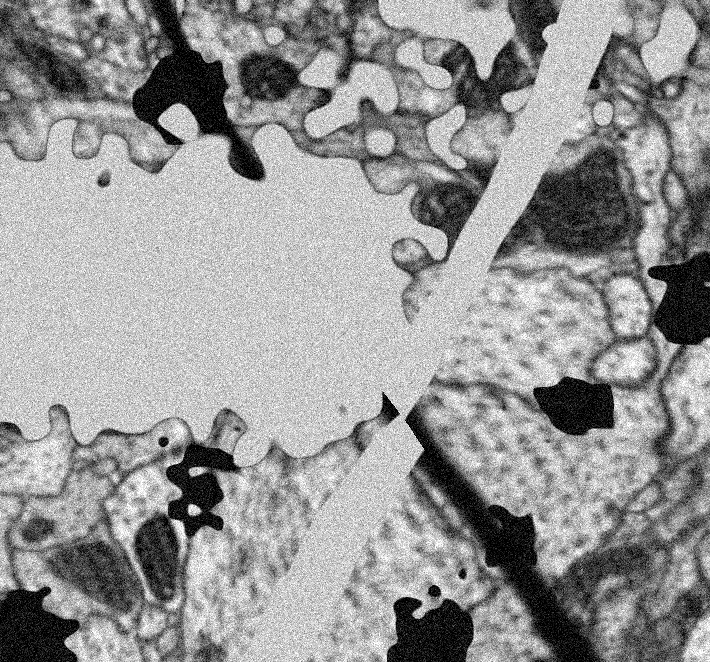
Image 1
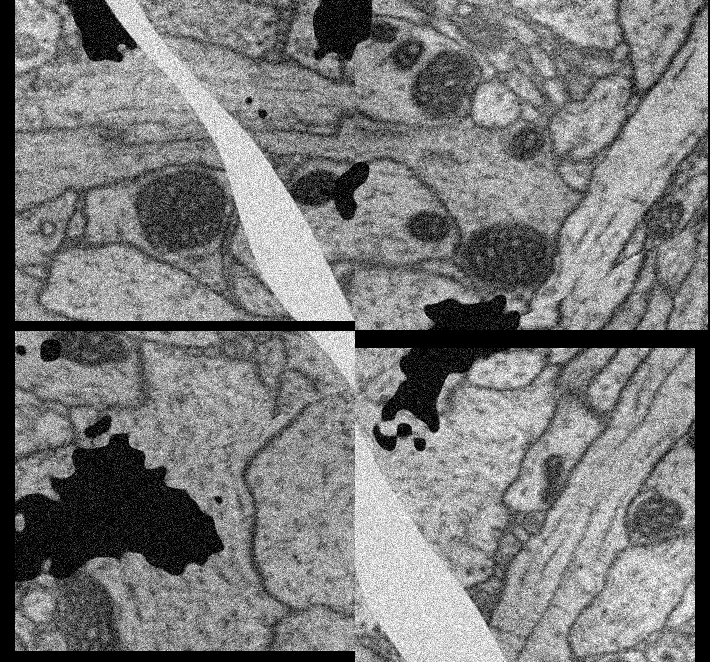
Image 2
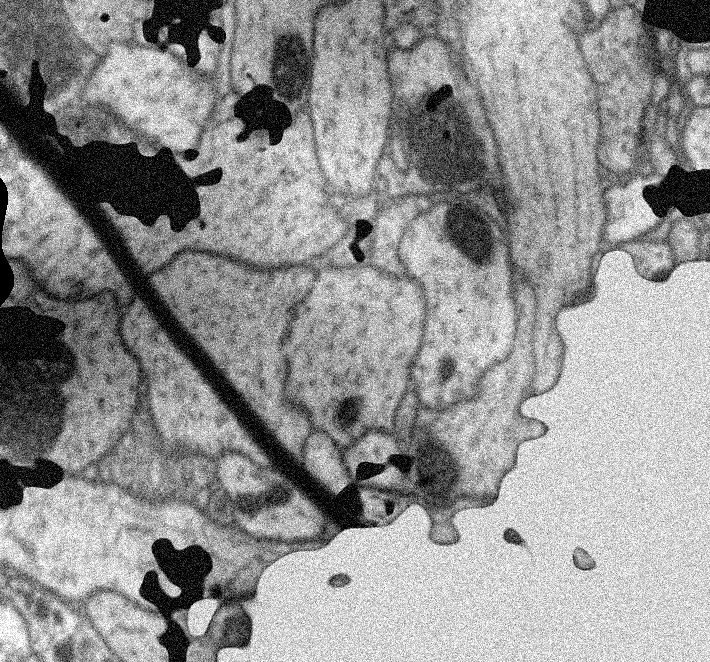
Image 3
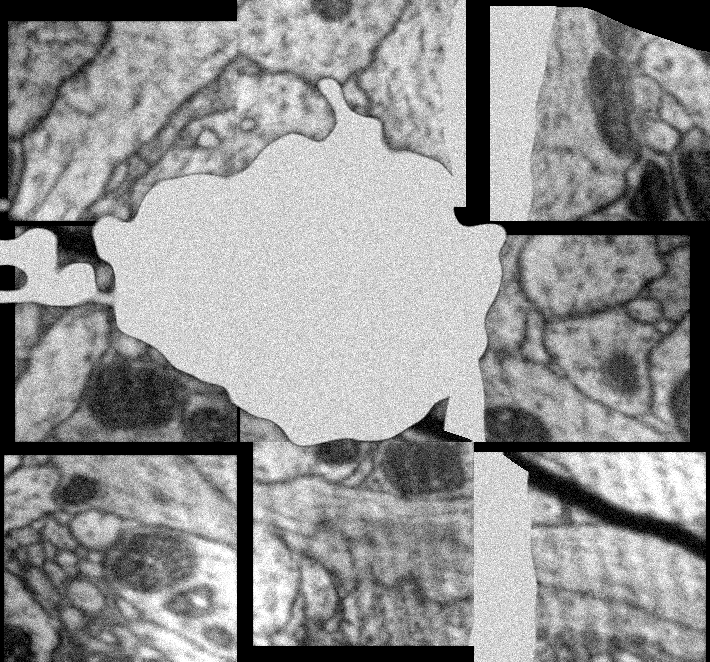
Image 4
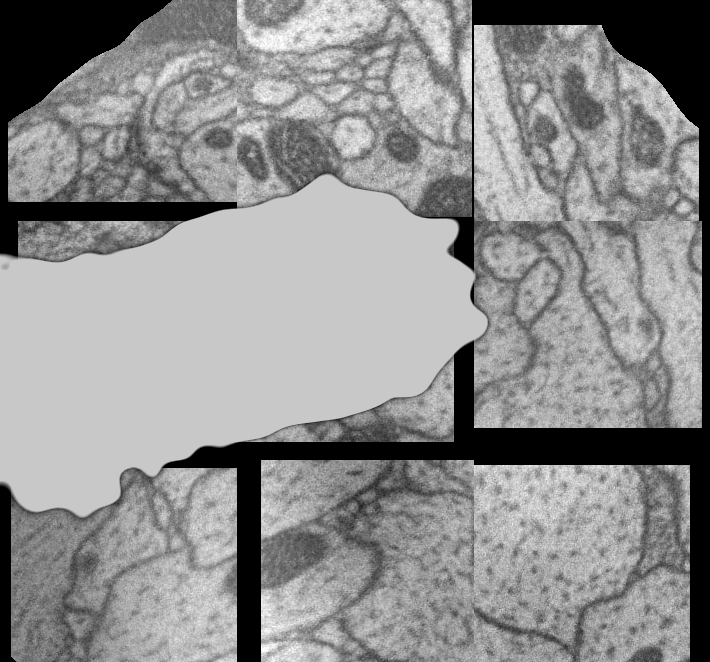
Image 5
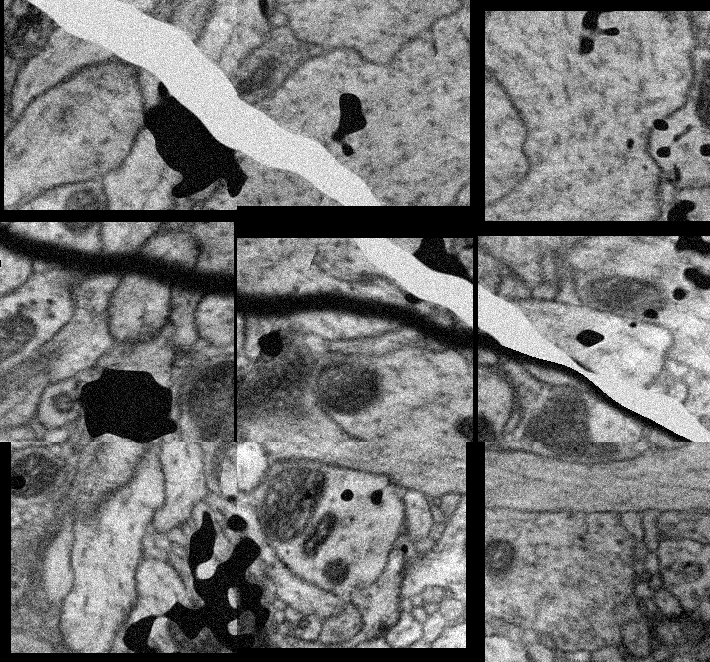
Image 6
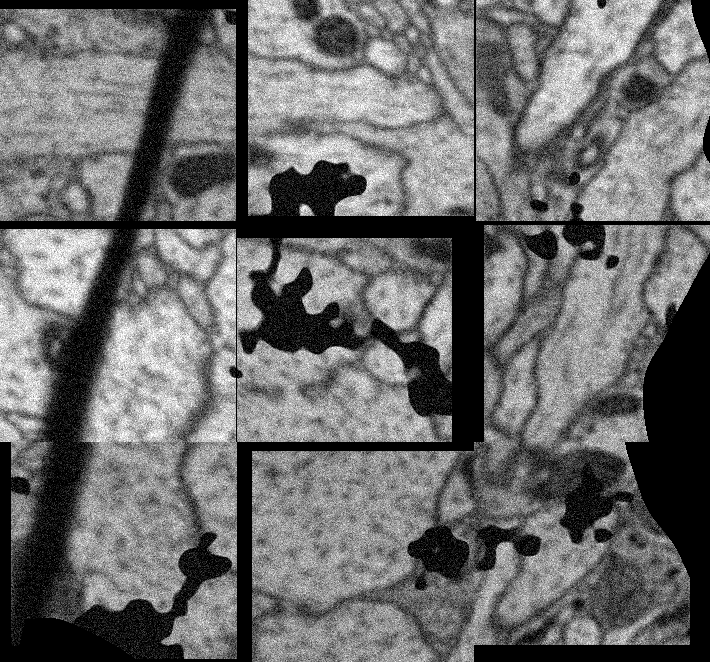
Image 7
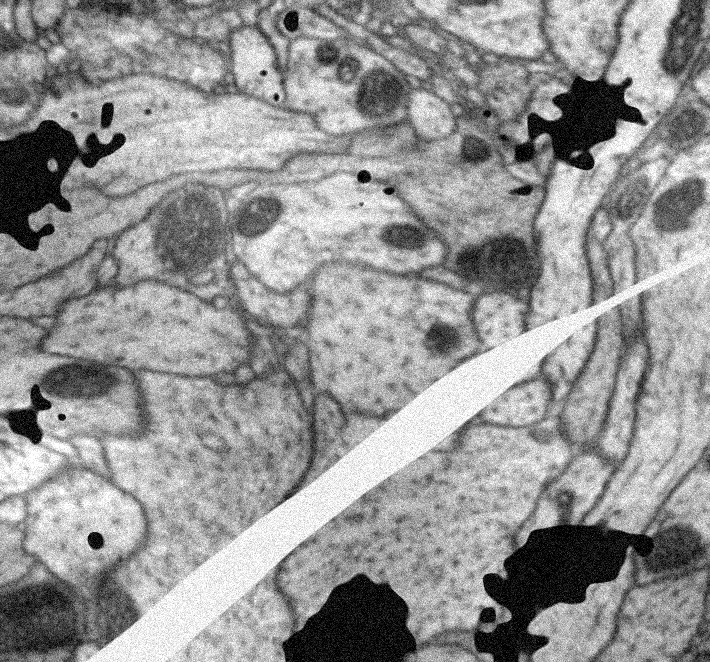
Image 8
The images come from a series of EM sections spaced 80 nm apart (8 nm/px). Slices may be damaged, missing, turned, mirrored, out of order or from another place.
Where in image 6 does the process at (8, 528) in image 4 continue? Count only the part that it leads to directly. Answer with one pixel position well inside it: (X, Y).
(179, 460)

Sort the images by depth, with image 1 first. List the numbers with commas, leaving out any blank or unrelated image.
1, 6, 5, 4, 2, 8, 3, 7

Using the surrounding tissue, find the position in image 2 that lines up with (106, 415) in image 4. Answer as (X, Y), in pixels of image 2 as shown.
(527, 227)

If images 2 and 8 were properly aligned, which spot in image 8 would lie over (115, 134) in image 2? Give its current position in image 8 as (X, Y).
(124, 180)

